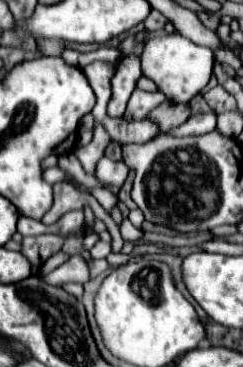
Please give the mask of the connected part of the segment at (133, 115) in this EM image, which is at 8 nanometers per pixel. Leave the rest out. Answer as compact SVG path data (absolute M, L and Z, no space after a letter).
M134 89L134 93L130 95L124 119L144 119L148 115L150 109L154 109L158 105L158 93L150 93L150 91L142 91L142 89Z

